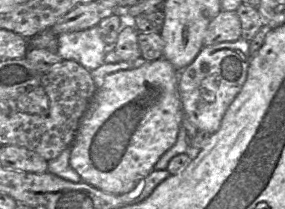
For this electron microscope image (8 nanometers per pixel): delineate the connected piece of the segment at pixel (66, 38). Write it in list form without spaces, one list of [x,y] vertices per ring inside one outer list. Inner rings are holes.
[[[98,26],[83,31],[58,35],[56,51],[63,60],[73,60],[88,71],[93,71],[104,64],[106,44]]]

